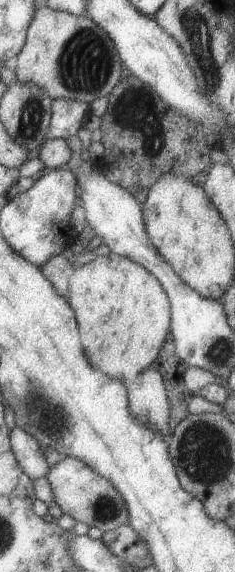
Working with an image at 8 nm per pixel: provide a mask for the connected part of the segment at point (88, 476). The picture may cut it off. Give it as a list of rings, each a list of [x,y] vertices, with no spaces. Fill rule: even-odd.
[[[65,456],[56,465],[49,468],[46,480],[50,483],[54,502],[62,513],[67,513],[75,521],[81,521],[88,527],[97,527],[101,532],[115,529],[128,523],[128,511],[123,505],[118,491],[99,474],[79,459]]]

